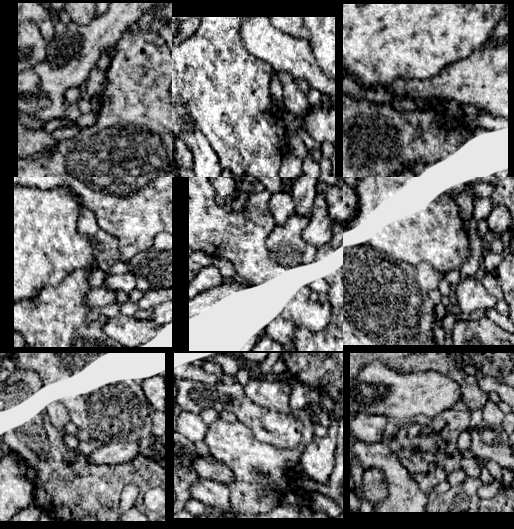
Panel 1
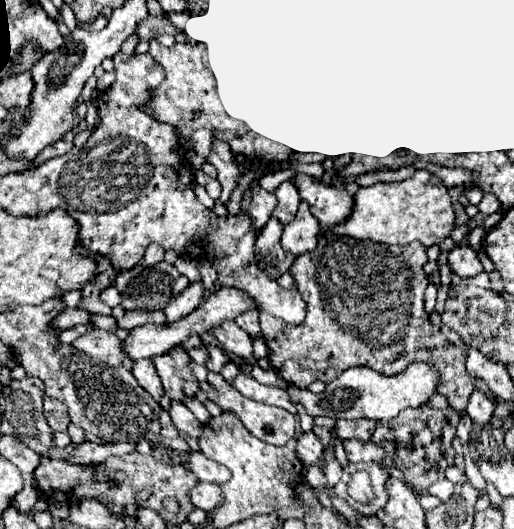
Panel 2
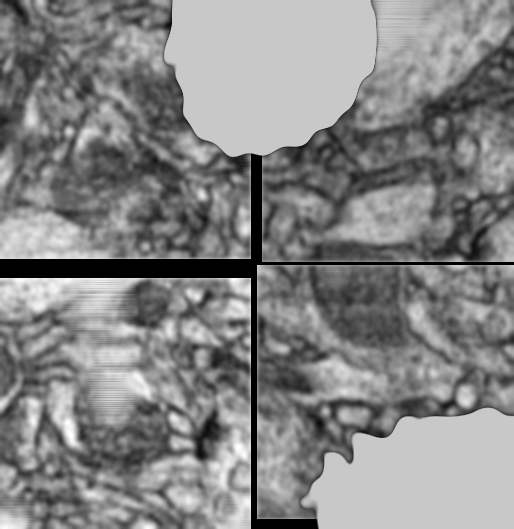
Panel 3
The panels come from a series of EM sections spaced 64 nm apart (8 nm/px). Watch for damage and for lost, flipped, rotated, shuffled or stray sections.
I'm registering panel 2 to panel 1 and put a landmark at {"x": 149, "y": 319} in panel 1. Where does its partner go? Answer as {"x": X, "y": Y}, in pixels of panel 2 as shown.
{"x": 138, "y": 341}

